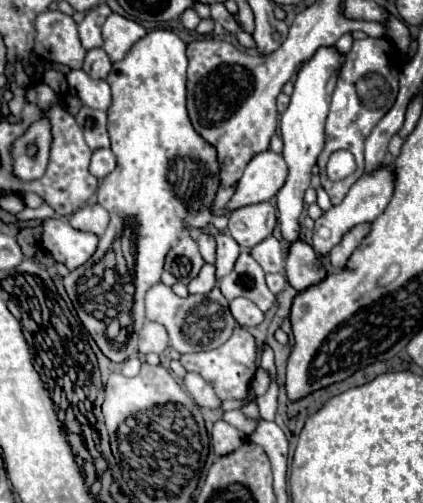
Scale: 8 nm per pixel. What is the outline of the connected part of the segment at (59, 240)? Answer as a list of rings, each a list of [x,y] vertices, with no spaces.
[[[48,218],[42,230],[42,248],[46,248],[56,262],[62,262],[68,270],[76,270],[88,262],[96,250],[98,238],[88,232],[74,230],[68,220]]]

